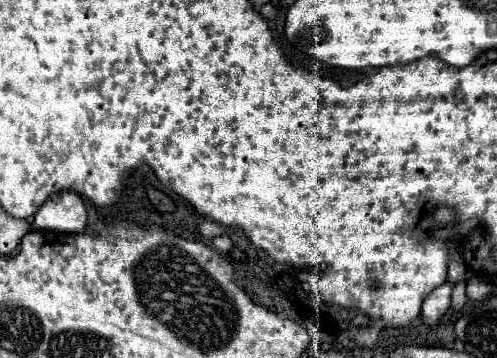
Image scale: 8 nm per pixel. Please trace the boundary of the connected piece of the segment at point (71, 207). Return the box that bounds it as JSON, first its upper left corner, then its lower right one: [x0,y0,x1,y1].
[34,190,86,232]

